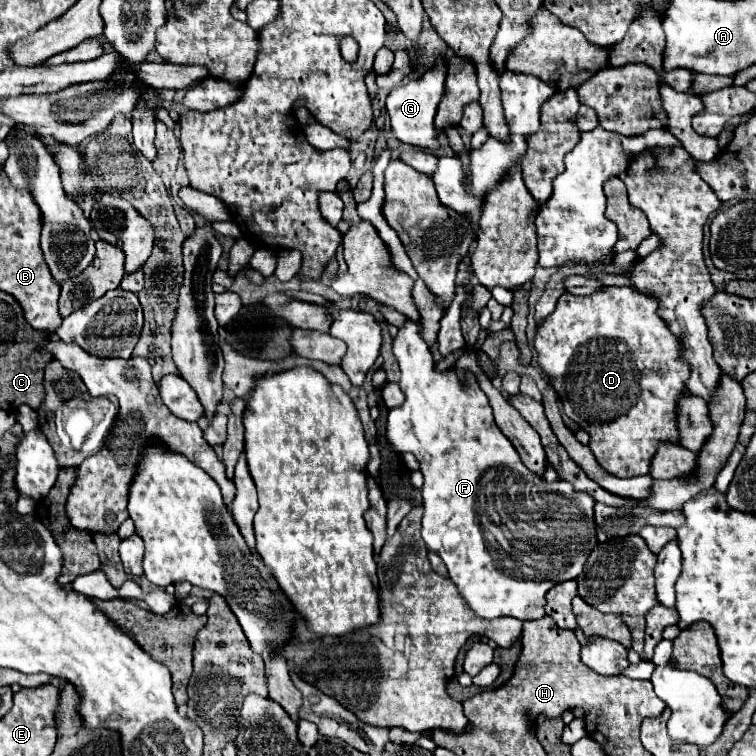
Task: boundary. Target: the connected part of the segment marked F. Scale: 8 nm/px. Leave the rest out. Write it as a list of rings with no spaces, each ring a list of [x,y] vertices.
[[[406,320],[404,326],[398,330],[394,342],[392,342],[392,350],[394,356],[400,364],[400,388],[406,396],[404,404],[398,408],[392,408],[388,414],[388,426],[386,426],[386,440],[388,444],[397,452],[412,452],[416,456],[416,460],[420,462],[420,470],[424,470],[424,486],[422,486],[422,504],[424,504],[424,518],[422,518],[422,538],[428,546],[428,550],[436,552],[446,568],[448,568],[448,576],[450,580],[456,584],[460,596],[466,600],[466,604],[472,608],[472,612],[480,618],[498,618],[498,616],[512,616],[518,620],[536,620],[540,616],[544,616],[544,606],[546,606],[546,592],[556,586],[558,582],[564,580],[572,580],[578,578],[584,562],[588,558],[588,554],[592,552],[592,548],[596,546],[596,526],[594,526],[594,500],[586,494],[586,492],[576,492],[572,488],[570,482],[546,482],[540,476],[536,476],[534,472],[530,472],[516,448],[512,446],[512,442],[500,432],[500,428],[494,422],[492,416],[492,406],[488,402],[488,396],[480,390],[480,384],[476,380],[474,372],[464,372],[464,380],[458,378],[458,370],[456,368],[446,368],[446,370],[436,370],[436,360],[434,354],[430,352],[430,346],[426,344],[426,340],[420,336],[420,328],[416,324],[412,324],[412,320]]]

